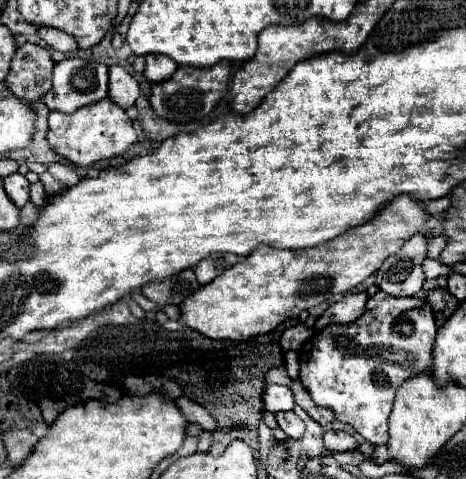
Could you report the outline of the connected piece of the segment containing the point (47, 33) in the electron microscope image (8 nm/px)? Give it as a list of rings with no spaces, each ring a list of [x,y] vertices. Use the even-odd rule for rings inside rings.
[[[40,28],[38,30],[40,38],[54,50],[60,52],[72,52],[78,48],[78,44],[74,42],[74,38],[70,38],[70,34],[62,34],[62,30],[54,30],[54,28]]]

